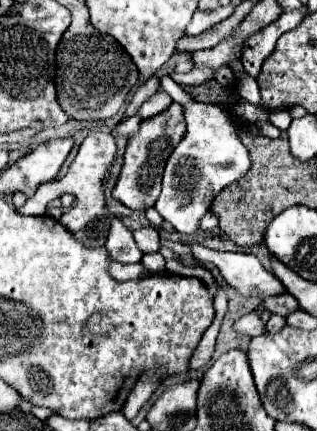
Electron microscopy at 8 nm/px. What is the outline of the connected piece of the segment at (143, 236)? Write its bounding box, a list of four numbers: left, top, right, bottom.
[134,227,160,253]

